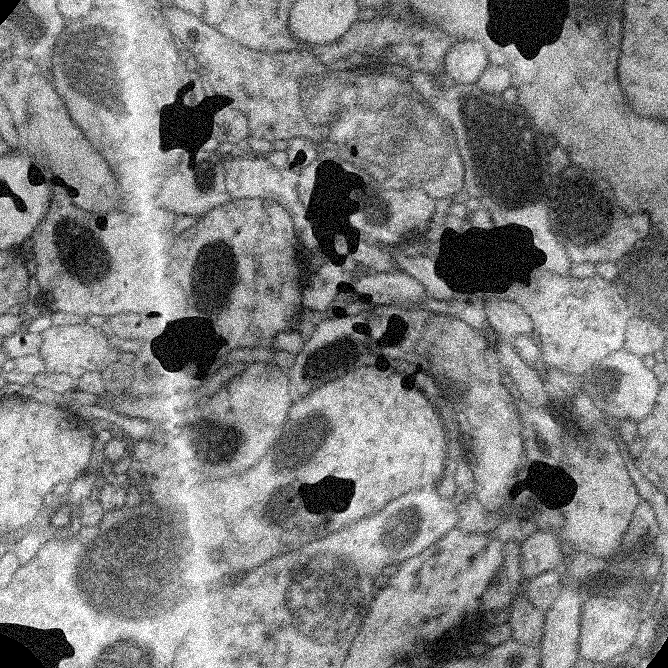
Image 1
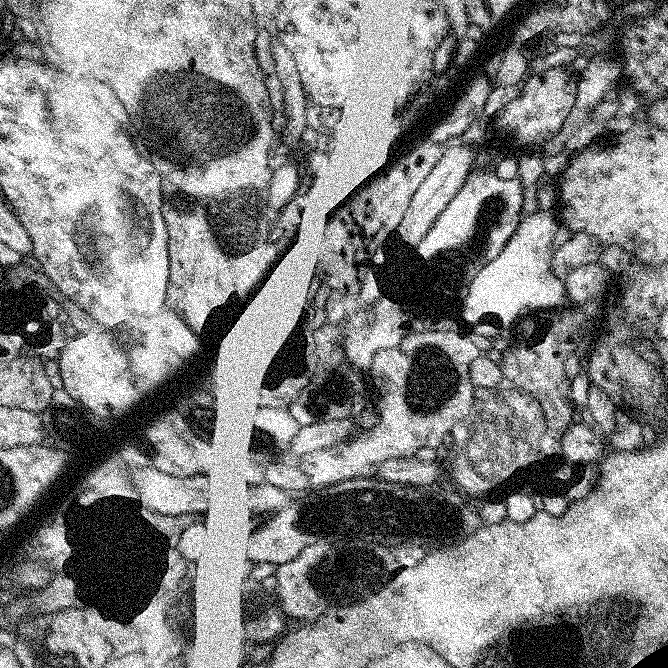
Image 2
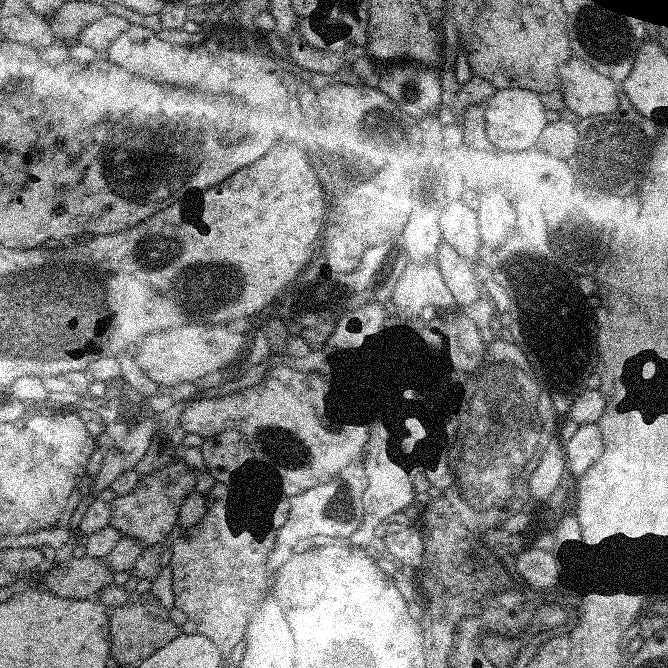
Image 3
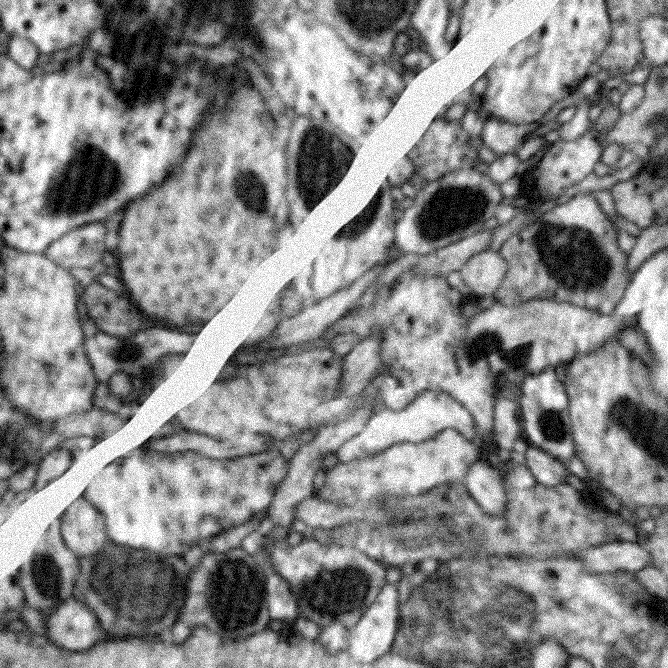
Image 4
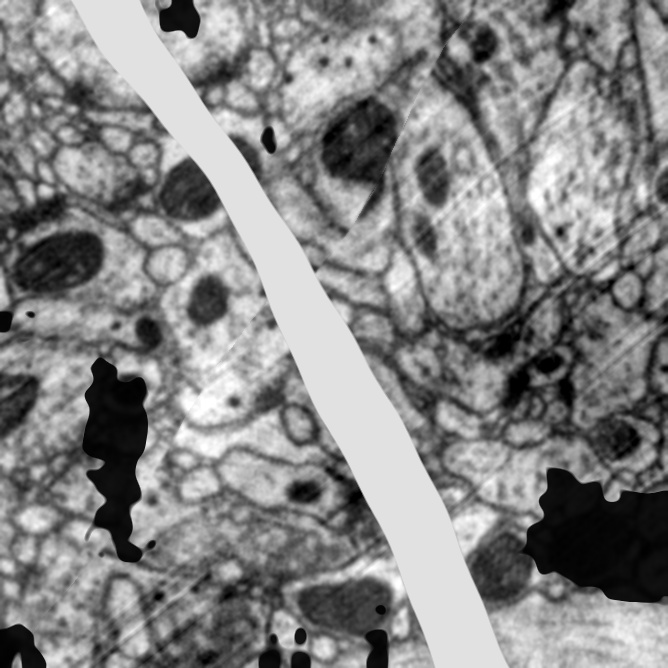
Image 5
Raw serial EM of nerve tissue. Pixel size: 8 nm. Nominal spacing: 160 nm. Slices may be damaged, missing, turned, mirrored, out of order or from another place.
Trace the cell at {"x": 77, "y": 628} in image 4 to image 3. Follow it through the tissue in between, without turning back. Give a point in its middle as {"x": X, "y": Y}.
{"x": 653, "y": 85}

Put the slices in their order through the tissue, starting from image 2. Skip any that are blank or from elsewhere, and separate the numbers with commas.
2, 3, 1, 5, 4

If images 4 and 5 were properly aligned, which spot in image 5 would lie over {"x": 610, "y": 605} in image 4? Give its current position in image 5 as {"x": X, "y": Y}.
{"x": 74, "y": 601}

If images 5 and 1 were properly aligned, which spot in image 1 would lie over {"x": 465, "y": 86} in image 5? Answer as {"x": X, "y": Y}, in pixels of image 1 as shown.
{"x": 269, "y": 587}

